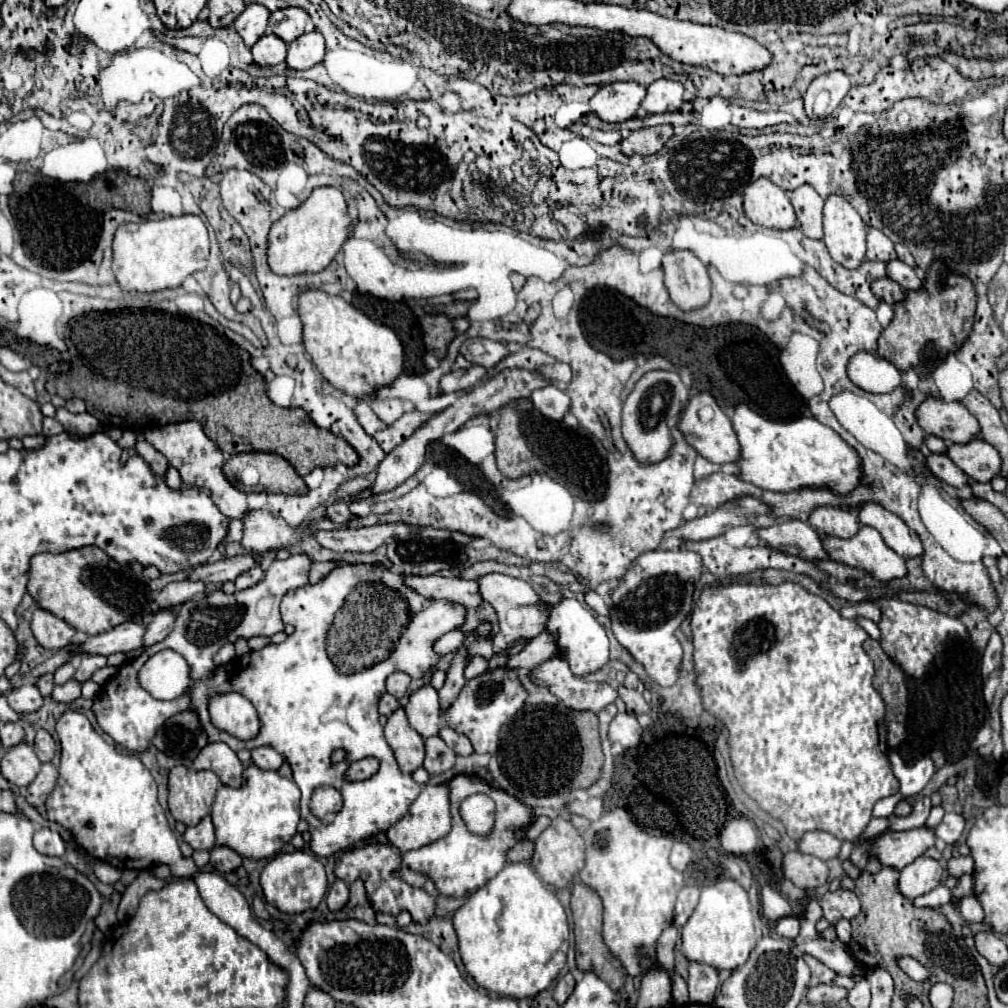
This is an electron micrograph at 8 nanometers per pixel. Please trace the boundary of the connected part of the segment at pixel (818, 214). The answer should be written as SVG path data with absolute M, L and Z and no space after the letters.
M804 184L790 192L790 200L792 200L792 206L796 210L796 216L798 216L798 222L800 222L800 228L804 230L804 234L808 238L820 240L824 234L822 232L824 200L820 198L820 194L812 186Z

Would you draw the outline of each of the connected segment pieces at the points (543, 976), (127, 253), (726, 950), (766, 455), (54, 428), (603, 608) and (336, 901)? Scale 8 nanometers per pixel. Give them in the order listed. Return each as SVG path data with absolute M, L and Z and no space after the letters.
M526 862L506 864L494 880L490 880L482 890L468 896L464 906L454 914L454 930L458 934L458 952L462 956L466 972L478 986L500 996L512 996L514 1000L530 998L546 990L566 966L570 934L566 912L558 902L556 892L548 888Z
M184 214L178 218L142 220L138 224L128 222L122 224L114 236L112 270L124 292L160 292L176 288L186 276L204 270L208 248L208 230L200 216Z
M718 880L716 884L704 886L698 906L682 928L684 956L716 970L734 970L746 962L756 942L758 936L754 930L750 900L744 888L734 880Z
M738 404L732 424L742 446L742 456L738 460L742 470L740 478L746 482L774 492L826 486L830 492L840 496L846 496L864 484L860 454L846 444L838 432L820 424L816 418L802 416L794 422L772 422L750 410L746 404Z
M44 418L42 426L44 426L44 430L42 430L44 436L54 436L54 434L64 432L64 426L58 420L54 420L54 418Z
M586 590L586 592L584 592L584 602L586 602L594 612L598 612L598 614L602 614L602 616L608 614L606 602L604 602L594 590Z
M336 880L328 892L326 902L332 912L342 910L342 906L346 906L346 902L348 902L348 886L342 880Z

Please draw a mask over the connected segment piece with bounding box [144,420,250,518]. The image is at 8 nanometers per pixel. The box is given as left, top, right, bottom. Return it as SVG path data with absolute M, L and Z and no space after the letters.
M186 420L186 422L176 422L176 424L166 424L166 426L156 426L152 430L146 430L144 434L146 442L150 442L158 452L162 452L170 464L180 472L182 482L186 486L198 486L210 490L212 500L218 504L218 508L228 516L228 518L244 518L250 508L248 508L248 498L244 492L236 490L228 478L222 472L222 466L226 462L224 452L212 442L202 426L196 420Z

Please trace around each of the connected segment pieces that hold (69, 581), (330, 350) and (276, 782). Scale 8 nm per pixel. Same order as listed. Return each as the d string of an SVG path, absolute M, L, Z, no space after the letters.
M96 546L62 554L36 554L30 562L30 596L40 608L86 634L102 634L122 622L144 622L152 614L150 598L130 566L120 566Z
M320 290L302 292L298 298L298 314L304 324L306 352L336 390L352 398L370 398L404 372L404 346L400 338L388 326L372 322L344 298Z
M248 766L244 770L244 782L240 788L220 786L216 792L216 802L210 814L216 830L216 846L228 846L234 852L238 852L242 858L252 858L252 860L276 856L296 834L296 826L300 820L298 804L300 804L300 790L292 780L286 780L272 770L260 770L256 766Z

